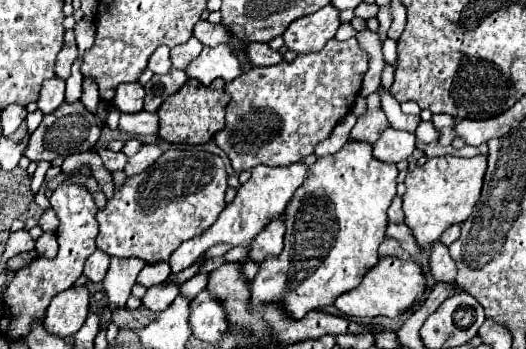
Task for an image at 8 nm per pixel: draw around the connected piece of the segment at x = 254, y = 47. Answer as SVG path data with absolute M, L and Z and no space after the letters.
M246 43L246 53L254 67L276 65L282 61L282 55L274 49L270 49L266 43Z

